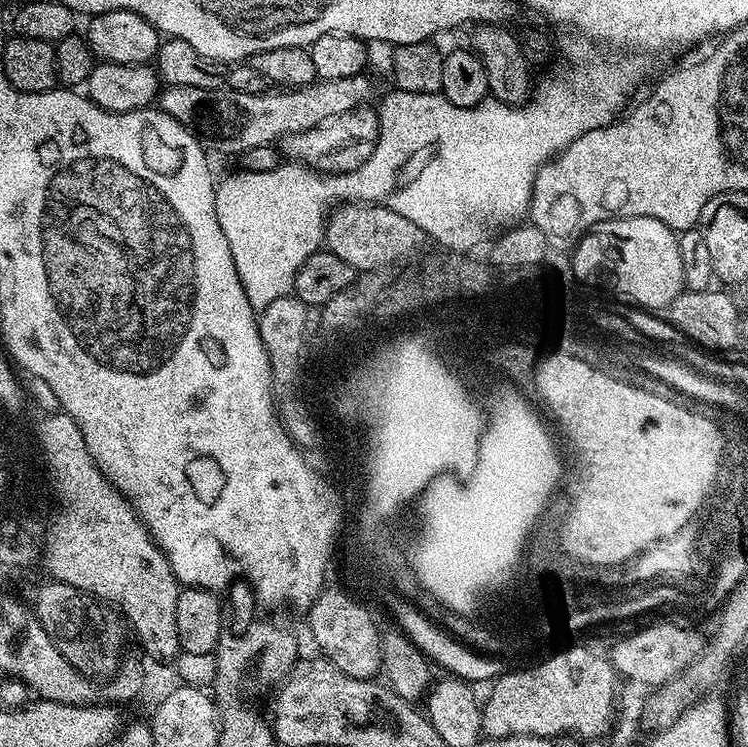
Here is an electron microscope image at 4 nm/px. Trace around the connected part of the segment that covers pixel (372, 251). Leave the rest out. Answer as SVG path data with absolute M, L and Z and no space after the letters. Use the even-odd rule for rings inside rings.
M341 204L332 209L326 220L327 251L342 258L342 262L355 268L357 273L376 268L391 269L423 244L426 244L426 237L422 229L414 226L410 218L402 218L402 214L394 214L394 210L383 208L380 204Z

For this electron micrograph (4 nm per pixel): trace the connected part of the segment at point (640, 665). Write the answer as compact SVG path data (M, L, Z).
M648 624L629 636L624 636L612 648L610 659L612 669L621 677L633 680L636 684L648 684L647 686L659 686L666 683L670 678L678 675L683 668L688 667L706 647L706 640L703 640L692 628L683 628L680 624Z

